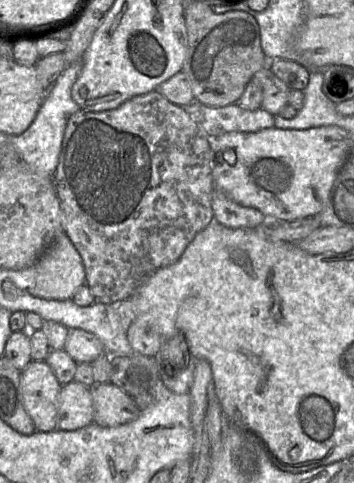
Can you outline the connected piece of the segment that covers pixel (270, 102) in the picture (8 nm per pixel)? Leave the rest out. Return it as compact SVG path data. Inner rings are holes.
M263 67L257 71L252 79L255 83L259 83L263 92L261 108L272 115L278 115L280 110L288 104L288 96L291 89L280 80L267 67Z

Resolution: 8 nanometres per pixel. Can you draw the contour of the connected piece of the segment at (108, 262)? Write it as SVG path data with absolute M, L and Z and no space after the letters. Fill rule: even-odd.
M158 91L134 96L113 109L105 111L80 109L70 116L65 128L53 182L63 216L63 232L67 234L81 256L85 268L85 285L95 296L96 302L111 304L129 299L152 273L175 263L197 233L214 220L210 139L183 107L169 102Z

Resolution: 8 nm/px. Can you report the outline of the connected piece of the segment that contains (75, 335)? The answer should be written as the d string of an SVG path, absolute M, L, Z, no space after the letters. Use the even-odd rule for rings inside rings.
M70 329L64 351L77 363L92 363L106 353L104 345L94 334L81 329Z

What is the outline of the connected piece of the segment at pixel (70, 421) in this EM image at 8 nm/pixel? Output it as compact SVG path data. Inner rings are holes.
M75 381L62 385L57 413L58 430L84 428L93 423L93 414L91 388Z

